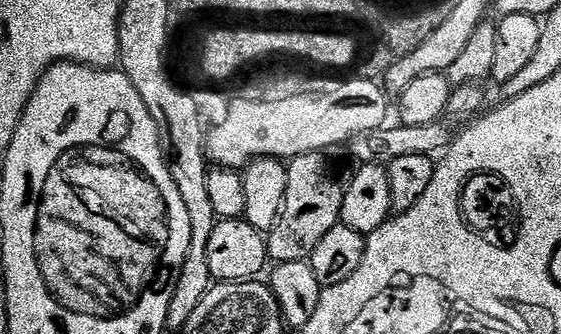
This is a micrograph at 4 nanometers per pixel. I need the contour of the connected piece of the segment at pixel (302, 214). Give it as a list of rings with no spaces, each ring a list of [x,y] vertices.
[[[316,150],[300,154],[288,163],[287,192],[281,215],[267,234],[269,256],[274,263],[306,261],[315,252],[315,244],[319,244],[319,240],[323,240],[323,236],[340,223],[347,174],[337,167],[331,155],[324,150]]]

